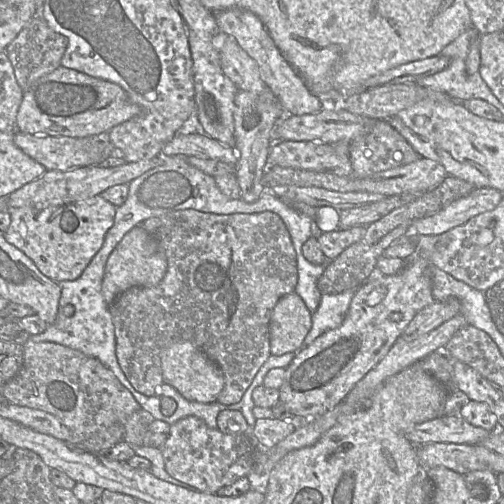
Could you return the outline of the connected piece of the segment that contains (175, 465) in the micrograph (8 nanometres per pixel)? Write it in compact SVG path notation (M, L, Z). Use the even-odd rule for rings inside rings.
M188 416L170 426L162 451L167 473L197 491L216 494L219 489L248 477L254 467L255 441L248 434L226 434L212 429L200 418Z

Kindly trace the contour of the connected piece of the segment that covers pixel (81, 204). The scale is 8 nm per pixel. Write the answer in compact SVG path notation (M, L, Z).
M99 194L87 199L42 209L19 207L7 211L10 211L11 222L4 232L6 241L28 256L43 275L57 283L62 283L79 278L95 254L101 249L105 235L114 223L116 207Z

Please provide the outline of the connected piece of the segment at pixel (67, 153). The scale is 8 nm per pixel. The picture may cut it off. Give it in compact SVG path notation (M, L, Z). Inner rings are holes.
M14 131L14 143L25 154L40 163L47 171L69 171L79 167L100 165L112 156L115 148L106 134L99 134L84 138L67 136L33 135Z

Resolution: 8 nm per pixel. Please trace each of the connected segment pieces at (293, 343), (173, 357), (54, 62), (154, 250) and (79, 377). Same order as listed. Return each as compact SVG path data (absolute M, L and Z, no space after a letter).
M293 291L282 297L273 308L270 326L271 355L280 356L300 350L312 327L312 313L304 300Z
M189 341L175 343L161 353L164 382L173 386L185 399L212 403L224 388L224 375L219 366Z
M40 15L35 16L5 49L20 88L26 90L40 77L61 66L66 47L67 38L51 29Z
M141 226L132 228L110 254L102 282L102 294L110 306L122 293L132 287L154 287L167 271L166 256L158 241Z
M28 339L22 347L21 369L1 387L7 403L54 415L70 430L71 445L92 454L102 454L123 441L126 420L142 408L111 370L98 359L61 344Z

